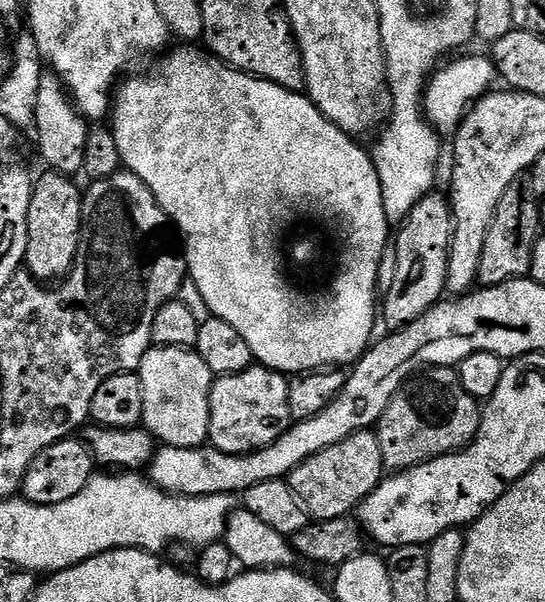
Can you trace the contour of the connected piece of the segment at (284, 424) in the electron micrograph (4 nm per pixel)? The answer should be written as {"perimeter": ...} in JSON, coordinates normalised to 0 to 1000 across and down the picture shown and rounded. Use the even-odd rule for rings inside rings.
{"perimeter":[[[464,605],[457,615],[435,621],[406,621],[389,636],[385,658],[387,701],[382,734],[396,746],[417,754],[464,754],[516,728],[538,704],[532,681],[532,651],[536,643],[530,630],[510,615],[497,615],[494,608]]]}

